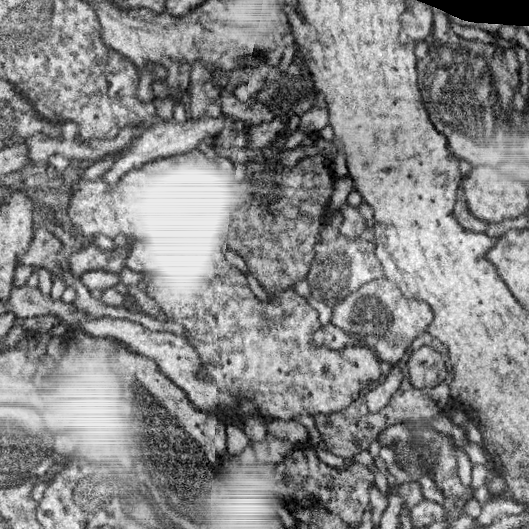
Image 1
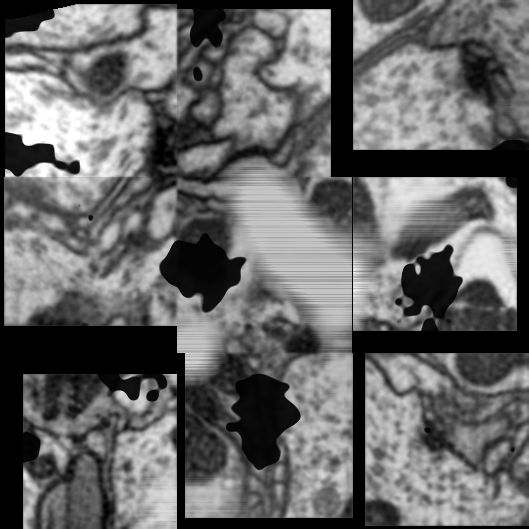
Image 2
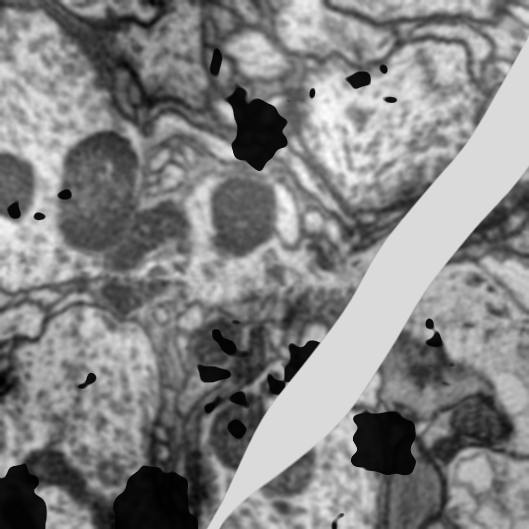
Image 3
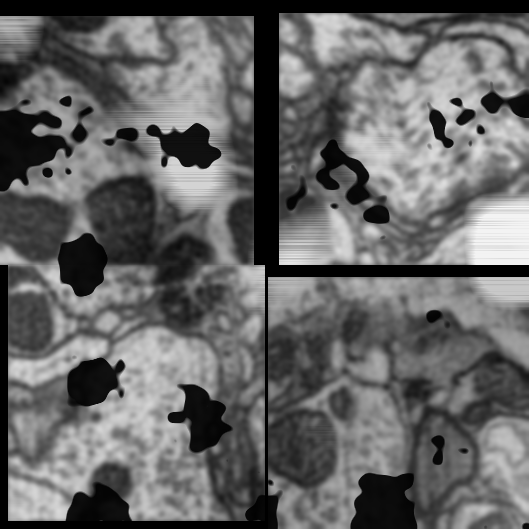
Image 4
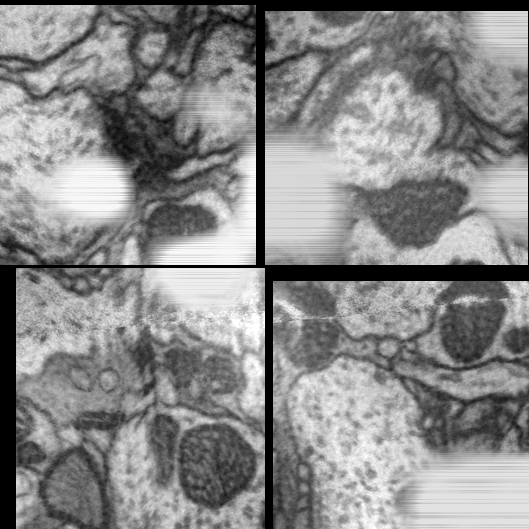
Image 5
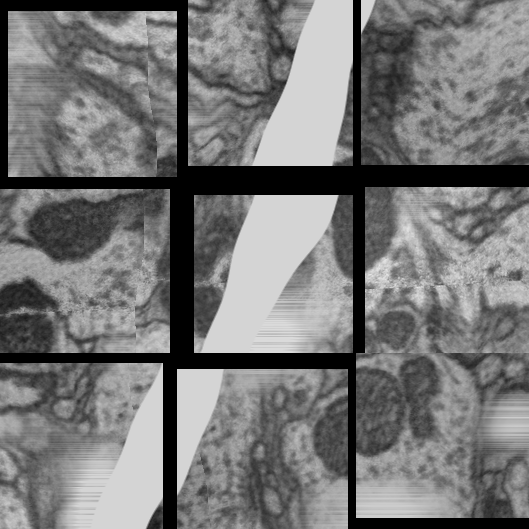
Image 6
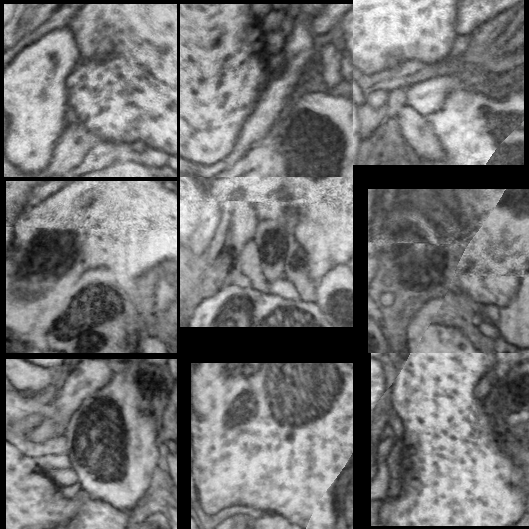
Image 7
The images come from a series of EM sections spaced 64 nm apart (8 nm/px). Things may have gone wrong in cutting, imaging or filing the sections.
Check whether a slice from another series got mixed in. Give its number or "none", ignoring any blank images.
1

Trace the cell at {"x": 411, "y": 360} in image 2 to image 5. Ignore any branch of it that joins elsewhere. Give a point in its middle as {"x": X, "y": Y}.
{"x": 496, "y": 379}

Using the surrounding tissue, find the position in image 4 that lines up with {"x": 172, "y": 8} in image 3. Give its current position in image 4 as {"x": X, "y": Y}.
{"x": 195, "y": 46}

